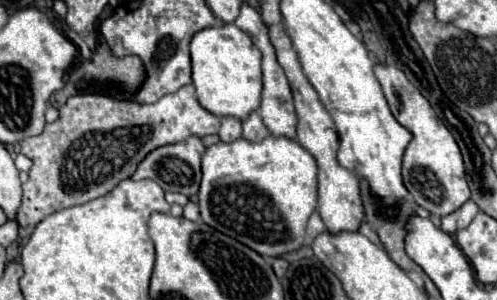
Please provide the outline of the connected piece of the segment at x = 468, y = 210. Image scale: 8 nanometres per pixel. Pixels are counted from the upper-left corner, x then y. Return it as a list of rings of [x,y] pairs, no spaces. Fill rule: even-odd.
[[[468,200],[464,206],[460,206],[456,212],[452,212],[452,214],[448,214],[448,216],[444,216],[442,218],[442,230],[444,232],[448,232],[448,234],[454,234],[456,230],[460,230],[460,228],[466,228],[472,220],[474,220],[474,216],[480,212],[480,208],[472,202],[472,200]]]

